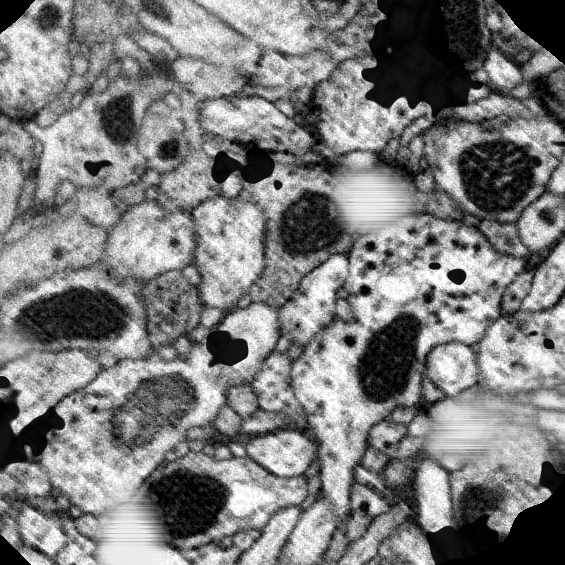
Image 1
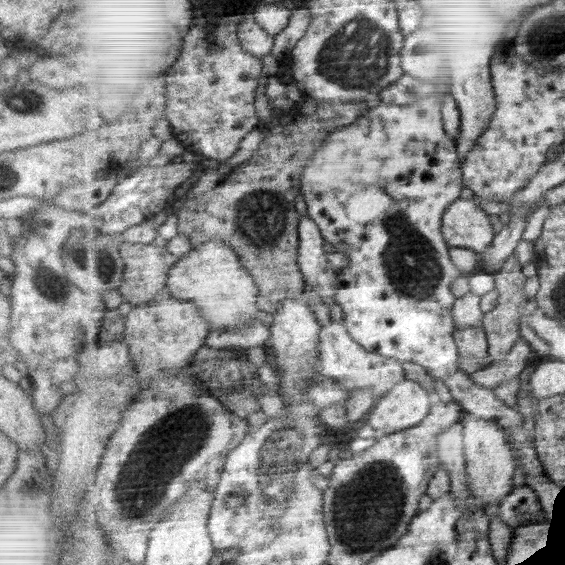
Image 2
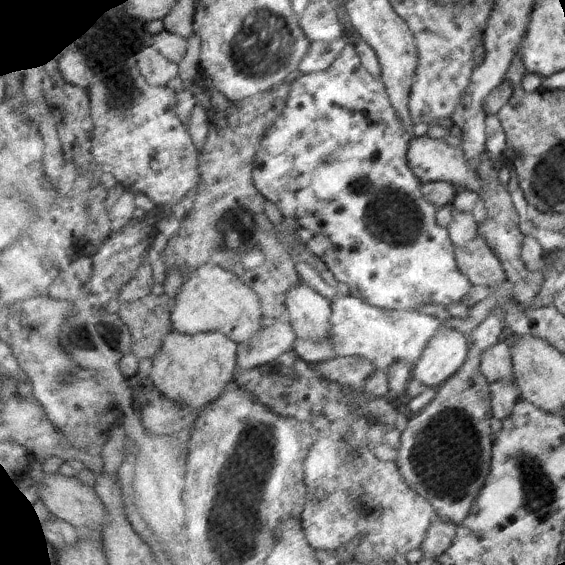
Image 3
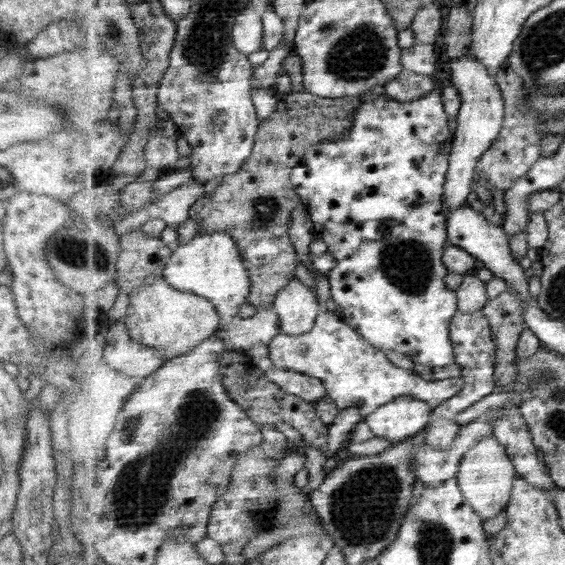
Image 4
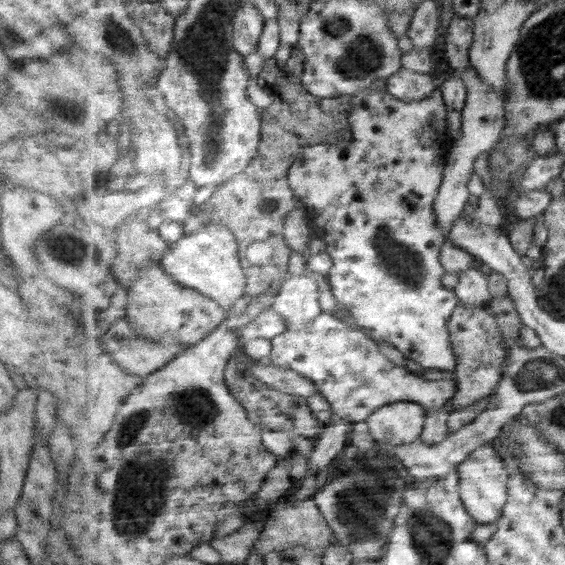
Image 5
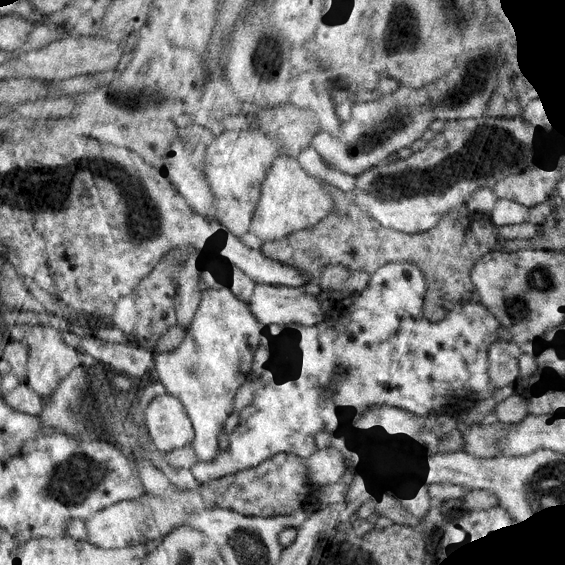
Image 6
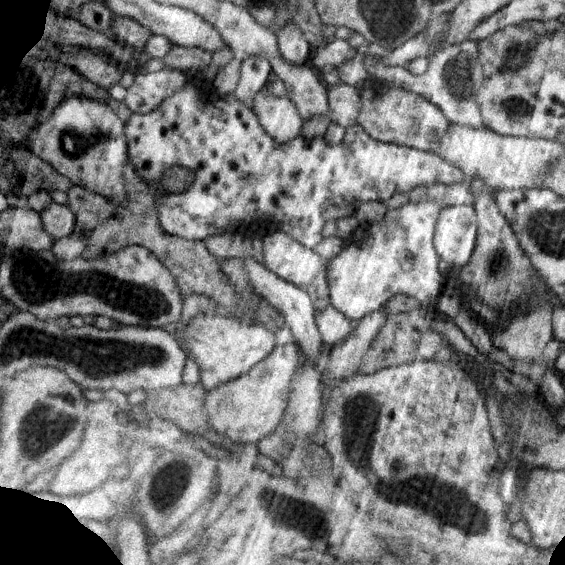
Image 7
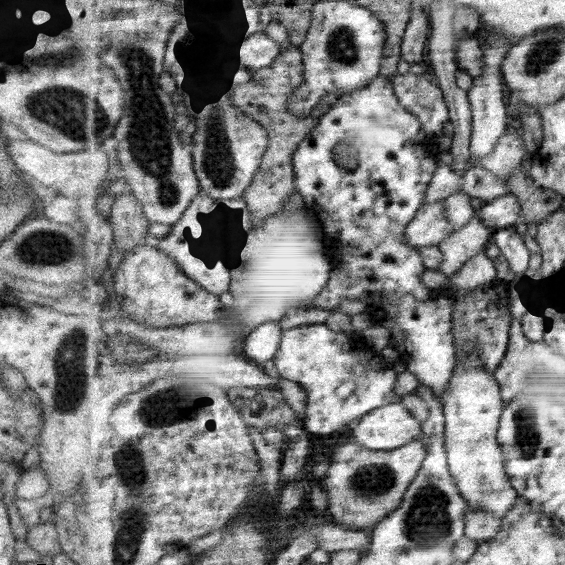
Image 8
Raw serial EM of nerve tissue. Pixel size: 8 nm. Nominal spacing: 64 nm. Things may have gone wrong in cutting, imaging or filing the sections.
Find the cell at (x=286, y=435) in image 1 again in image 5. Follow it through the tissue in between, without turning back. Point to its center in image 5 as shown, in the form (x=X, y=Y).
(x=401, y=423)

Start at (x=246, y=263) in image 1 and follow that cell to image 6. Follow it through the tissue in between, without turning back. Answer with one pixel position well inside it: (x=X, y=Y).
(x=291, y=201)

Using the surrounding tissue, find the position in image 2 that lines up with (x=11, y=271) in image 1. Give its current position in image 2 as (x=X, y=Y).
(x=83, y=467)

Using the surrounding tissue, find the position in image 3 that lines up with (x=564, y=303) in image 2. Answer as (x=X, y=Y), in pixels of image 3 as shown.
(x=550, y=191)

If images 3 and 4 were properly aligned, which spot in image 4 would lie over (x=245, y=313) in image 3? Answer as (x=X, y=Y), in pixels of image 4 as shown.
(x=236, y=296)

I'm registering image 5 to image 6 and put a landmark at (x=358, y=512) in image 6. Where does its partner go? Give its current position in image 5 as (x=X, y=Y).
(x=523, y=261)

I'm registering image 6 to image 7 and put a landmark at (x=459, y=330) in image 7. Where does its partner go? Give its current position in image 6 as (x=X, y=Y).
(x=109, y=341)

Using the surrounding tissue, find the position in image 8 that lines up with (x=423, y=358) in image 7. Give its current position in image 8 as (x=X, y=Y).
(x=261, y=440)

